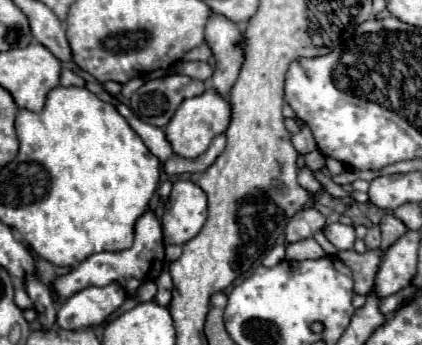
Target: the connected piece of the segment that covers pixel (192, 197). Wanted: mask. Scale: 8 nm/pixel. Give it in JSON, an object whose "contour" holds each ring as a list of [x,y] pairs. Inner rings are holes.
{"contour":[[[178,180],[164,204],[164,242],[182,246],[192,240],[206,222],[206,194],[192,180]]]}

